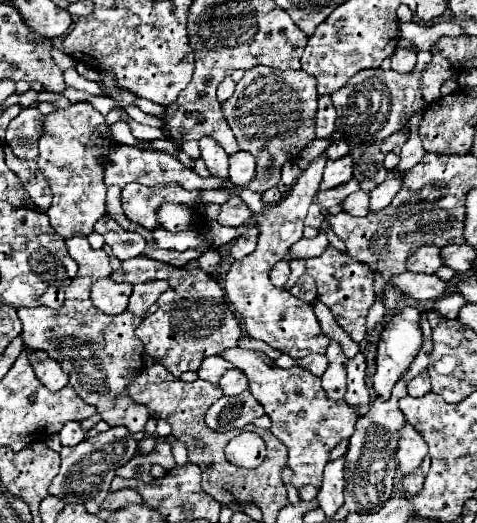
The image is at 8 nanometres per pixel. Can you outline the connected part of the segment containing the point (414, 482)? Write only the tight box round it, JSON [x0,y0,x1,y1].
[401,457,429,495]

